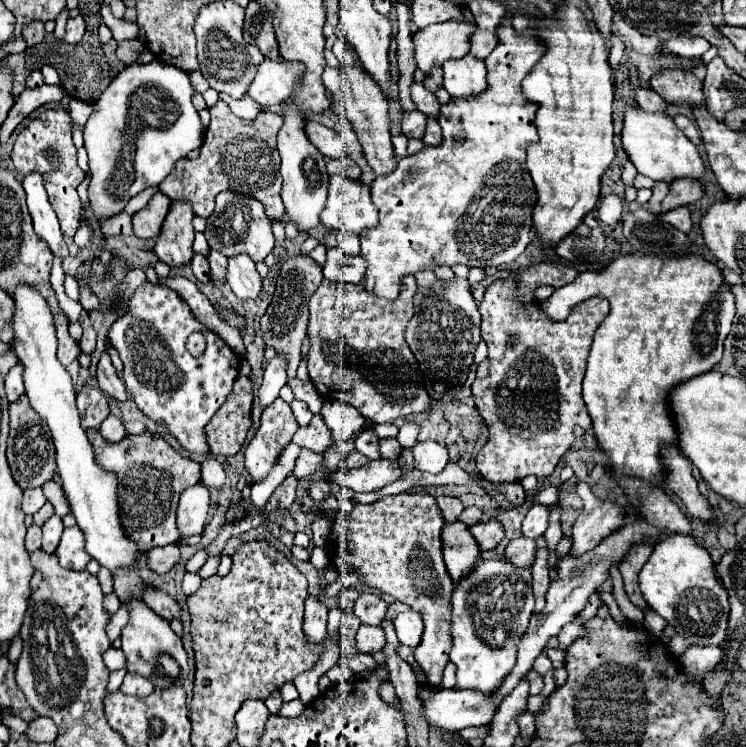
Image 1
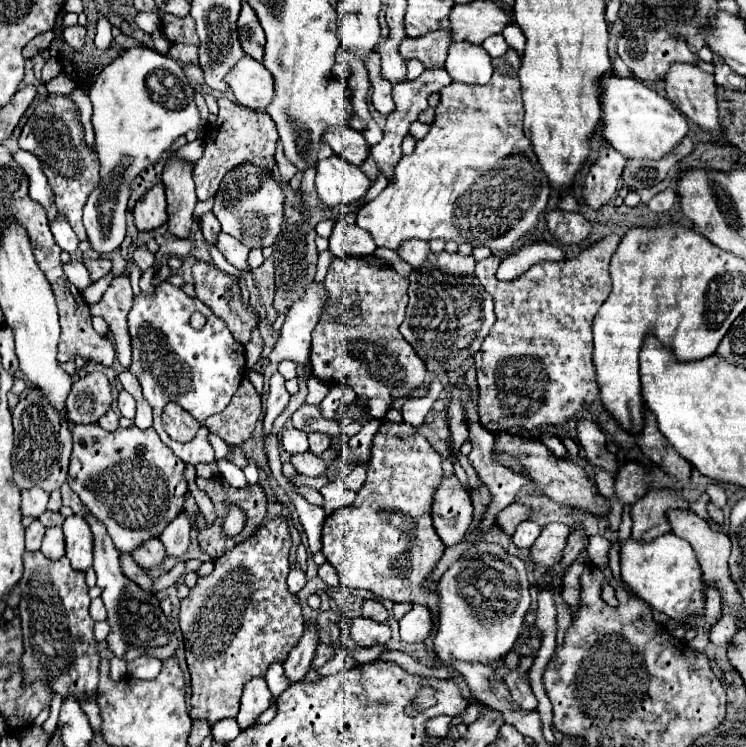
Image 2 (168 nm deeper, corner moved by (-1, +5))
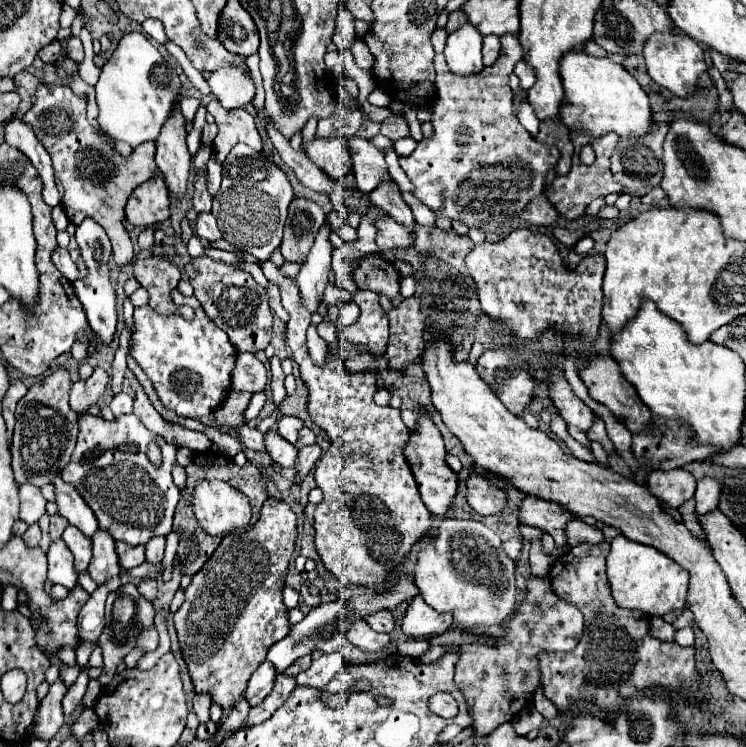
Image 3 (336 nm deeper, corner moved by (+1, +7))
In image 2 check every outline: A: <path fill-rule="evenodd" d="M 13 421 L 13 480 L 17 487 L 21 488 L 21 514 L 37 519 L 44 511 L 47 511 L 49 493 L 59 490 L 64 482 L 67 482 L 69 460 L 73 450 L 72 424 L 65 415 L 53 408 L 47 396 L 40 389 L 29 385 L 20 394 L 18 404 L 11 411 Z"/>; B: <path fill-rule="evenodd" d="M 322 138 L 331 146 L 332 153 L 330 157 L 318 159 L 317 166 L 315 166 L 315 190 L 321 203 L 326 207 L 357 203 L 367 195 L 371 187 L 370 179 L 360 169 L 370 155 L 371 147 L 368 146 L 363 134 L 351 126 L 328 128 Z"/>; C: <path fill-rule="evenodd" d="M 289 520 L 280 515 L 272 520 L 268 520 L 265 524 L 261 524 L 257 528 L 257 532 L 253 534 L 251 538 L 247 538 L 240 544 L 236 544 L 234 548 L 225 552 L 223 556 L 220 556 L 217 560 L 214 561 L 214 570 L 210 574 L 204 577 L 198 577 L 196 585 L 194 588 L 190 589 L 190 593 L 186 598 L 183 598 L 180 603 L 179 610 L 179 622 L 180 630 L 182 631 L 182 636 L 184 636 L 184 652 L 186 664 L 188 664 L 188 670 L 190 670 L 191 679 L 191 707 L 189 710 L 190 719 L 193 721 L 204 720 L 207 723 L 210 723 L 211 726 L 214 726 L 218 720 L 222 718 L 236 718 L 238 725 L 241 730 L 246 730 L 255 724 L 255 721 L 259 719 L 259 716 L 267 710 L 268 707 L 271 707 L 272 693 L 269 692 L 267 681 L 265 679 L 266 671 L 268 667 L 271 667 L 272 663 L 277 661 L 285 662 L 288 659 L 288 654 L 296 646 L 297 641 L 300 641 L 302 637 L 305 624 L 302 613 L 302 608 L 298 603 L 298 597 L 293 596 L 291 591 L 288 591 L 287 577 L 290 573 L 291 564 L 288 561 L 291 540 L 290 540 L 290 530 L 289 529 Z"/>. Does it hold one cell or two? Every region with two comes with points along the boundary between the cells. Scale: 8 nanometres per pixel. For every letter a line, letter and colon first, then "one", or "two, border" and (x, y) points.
A: two, border (21, 489), (36, 486), (48, 493)
B: two, border (332, 152), (341, 155), (359, 168)
C: two, border (264, 676), (258, 675), (253, 677), (242, 688), (236, 717)

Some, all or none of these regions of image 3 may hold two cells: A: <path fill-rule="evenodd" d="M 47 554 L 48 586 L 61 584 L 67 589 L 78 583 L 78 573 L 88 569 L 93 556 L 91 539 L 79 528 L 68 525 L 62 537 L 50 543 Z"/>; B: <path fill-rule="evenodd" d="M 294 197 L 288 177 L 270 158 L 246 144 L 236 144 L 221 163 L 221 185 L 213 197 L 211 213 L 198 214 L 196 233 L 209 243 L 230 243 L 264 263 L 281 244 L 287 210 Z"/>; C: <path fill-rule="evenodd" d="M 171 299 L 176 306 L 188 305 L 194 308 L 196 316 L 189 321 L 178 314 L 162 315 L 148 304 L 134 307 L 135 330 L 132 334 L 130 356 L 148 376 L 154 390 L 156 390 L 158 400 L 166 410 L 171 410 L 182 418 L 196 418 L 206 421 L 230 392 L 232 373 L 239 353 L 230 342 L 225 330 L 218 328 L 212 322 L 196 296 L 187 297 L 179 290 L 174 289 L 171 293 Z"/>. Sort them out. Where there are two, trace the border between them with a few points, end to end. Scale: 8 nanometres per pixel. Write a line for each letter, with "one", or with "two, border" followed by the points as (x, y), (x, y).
A: two, border (62, 537), (61, 539), (73, 557), (73, 567), (78, 572)
B: two, border (212, 213), (217, 227), (223, 240)
C: one

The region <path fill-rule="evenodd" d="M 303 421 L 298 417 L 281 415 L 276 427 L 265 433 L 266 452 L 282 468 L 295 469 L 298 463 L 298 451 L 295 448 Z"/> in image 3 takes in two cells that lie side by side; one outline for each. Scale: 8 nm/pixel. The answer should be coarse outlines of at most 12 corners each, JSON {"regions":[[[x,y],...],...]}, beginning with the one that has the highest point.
{"regions":[[[281,415],[276,424],[278,434],[297,445],[303,421]],[[276,427],[265,433],[266,452],[282,468],[295,469],[298,451]]]}

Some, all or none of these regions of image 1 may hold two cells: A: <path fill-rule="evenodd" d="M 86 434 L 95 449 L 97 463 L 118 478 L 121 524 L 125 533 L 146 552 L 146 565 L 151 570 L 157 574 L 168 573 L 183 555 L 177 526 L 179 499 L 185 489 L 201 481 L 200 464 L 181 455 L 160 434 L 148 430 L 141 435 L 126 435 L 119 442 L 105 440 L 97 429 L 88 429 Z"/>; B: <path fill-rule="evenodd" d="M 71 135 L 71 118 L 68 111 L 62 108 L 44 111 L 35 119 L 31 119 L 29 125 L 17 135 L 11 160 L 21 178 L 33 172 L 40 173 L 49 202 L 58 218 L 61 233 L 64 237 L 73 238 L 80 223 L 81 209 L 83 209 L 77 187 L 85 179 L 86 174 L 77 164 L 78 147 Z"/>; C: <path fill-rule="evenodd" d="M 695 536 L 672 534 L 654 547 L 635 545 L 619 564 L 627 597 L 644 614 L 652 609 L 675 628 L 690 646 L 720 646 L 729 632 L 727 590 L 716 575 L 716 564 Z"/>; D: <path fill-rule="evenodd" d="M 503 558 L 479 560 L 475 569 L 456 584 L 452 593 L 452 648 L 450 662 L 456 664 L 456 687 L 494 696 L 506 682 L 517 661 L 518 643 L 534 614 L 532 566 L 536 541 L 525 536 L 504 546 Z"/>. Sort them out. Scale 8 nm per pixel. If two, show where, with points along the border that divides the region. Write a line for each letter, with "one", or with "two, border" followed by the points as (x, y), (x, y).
A: two, border (178, 543), (172, 542), (157, 545), (146, 552)
B: one
C: two, border (654, 547), (637, 575), (638, 587), (643, 599), (649, 606)
D: two, border (501, 558), (517, 566), (531, 567)

